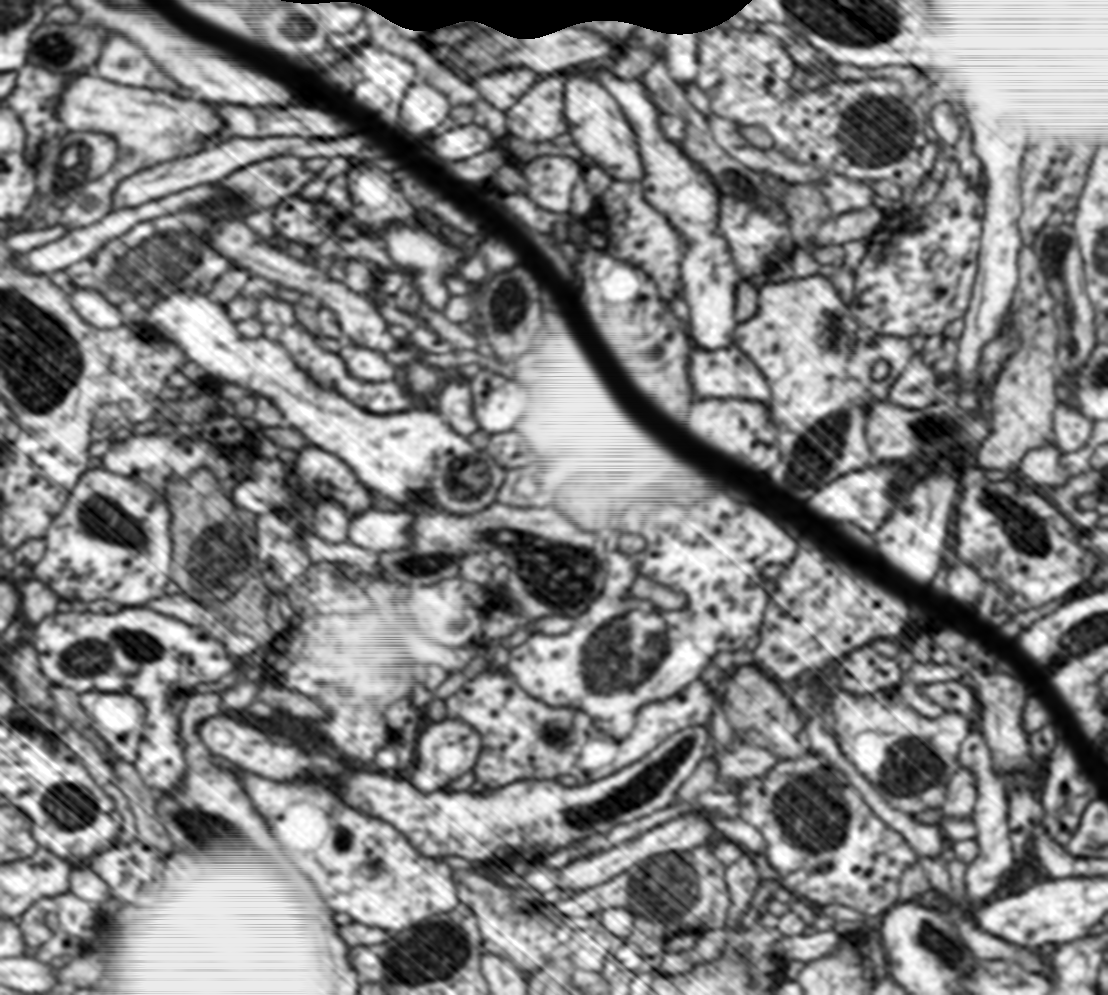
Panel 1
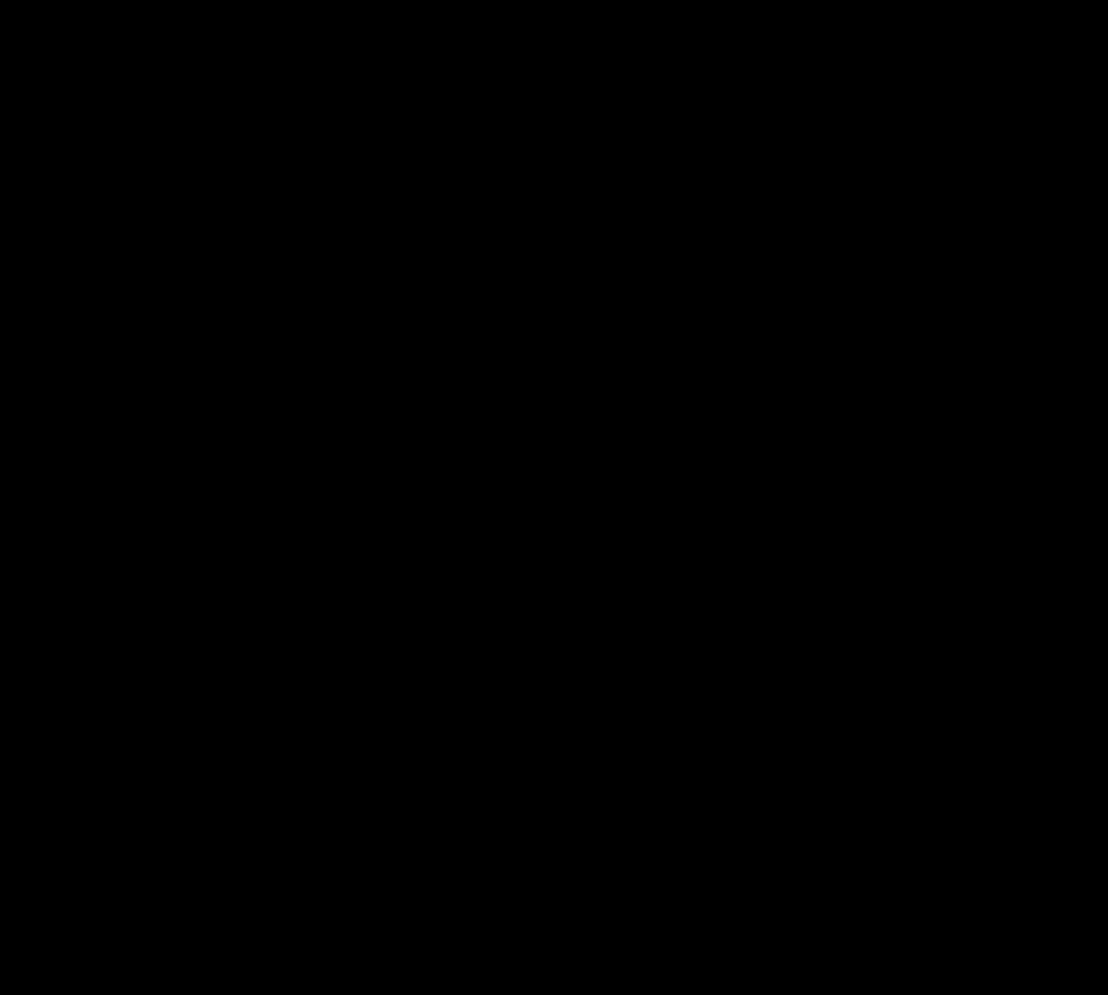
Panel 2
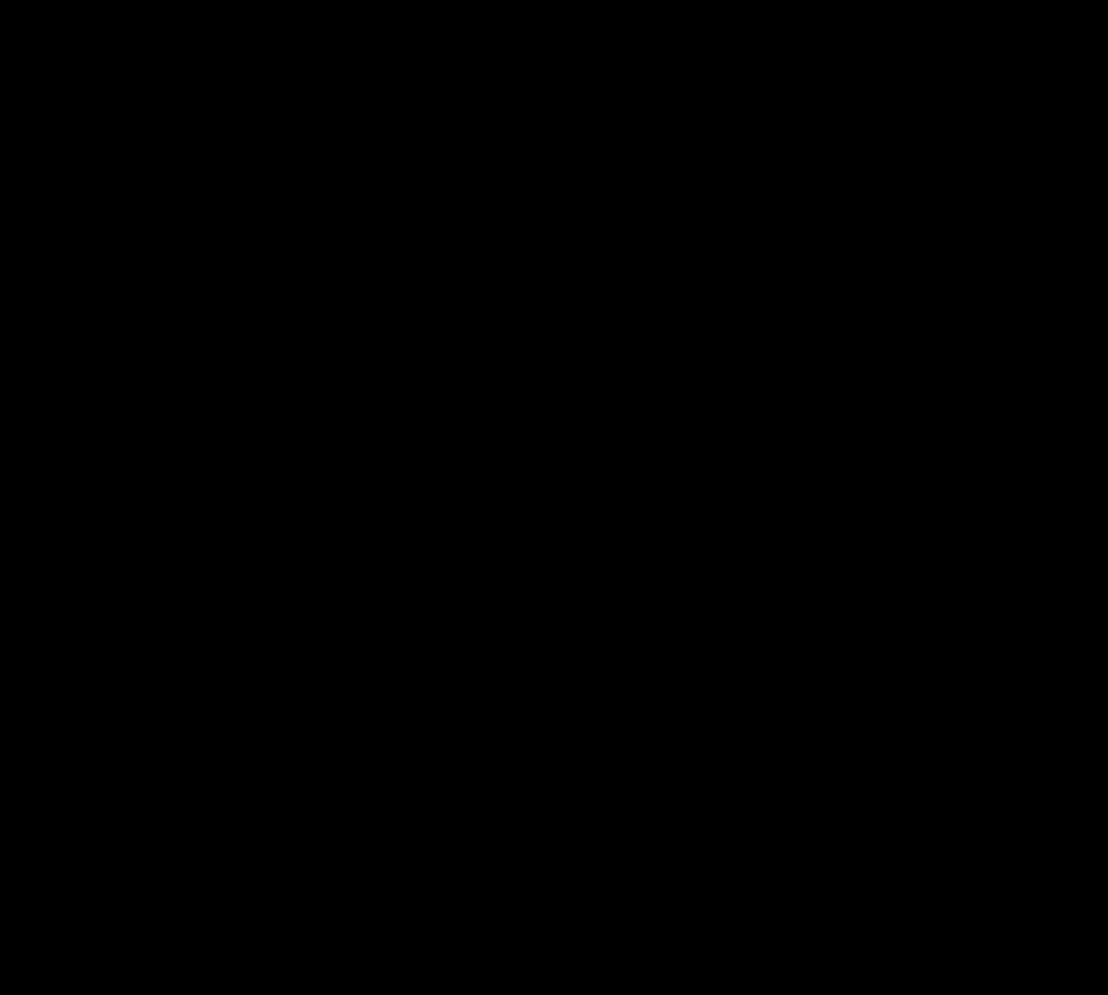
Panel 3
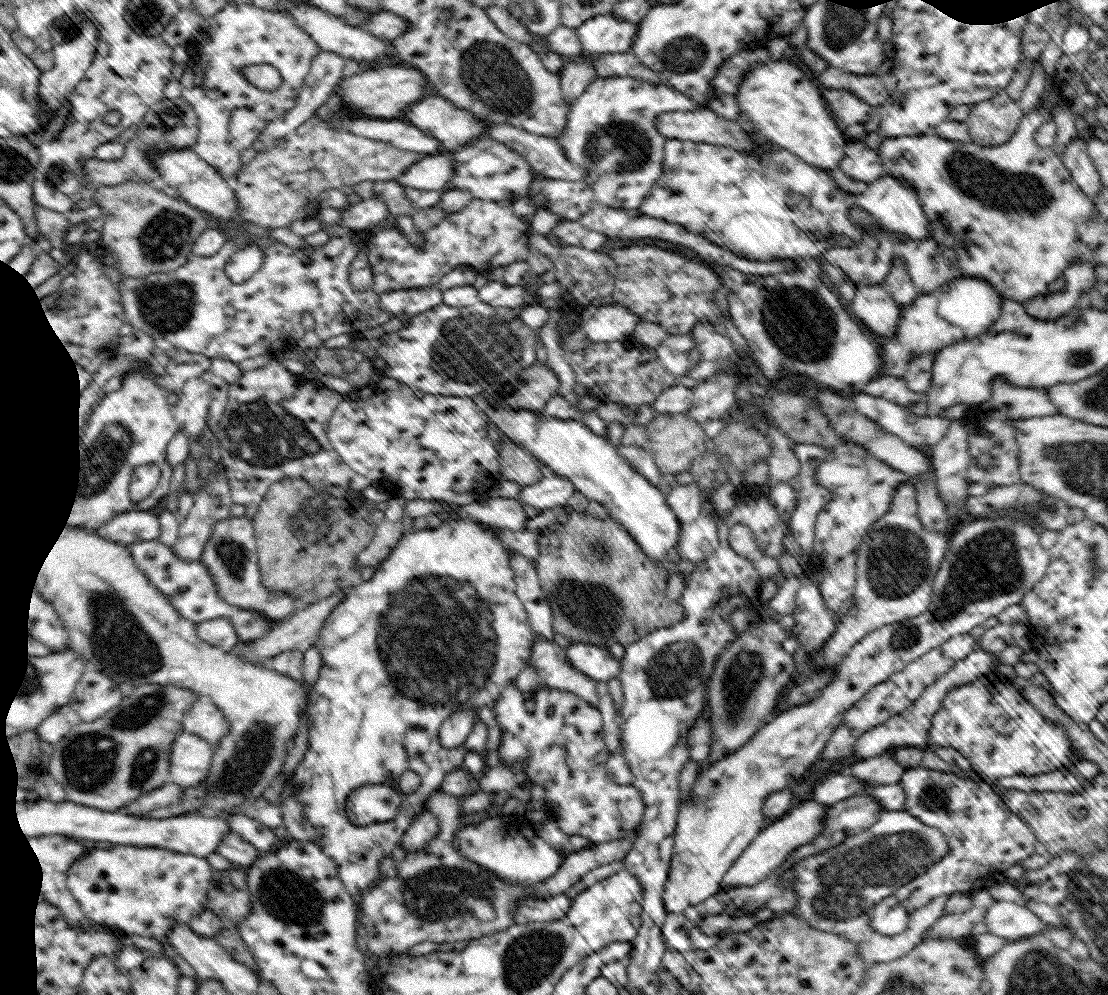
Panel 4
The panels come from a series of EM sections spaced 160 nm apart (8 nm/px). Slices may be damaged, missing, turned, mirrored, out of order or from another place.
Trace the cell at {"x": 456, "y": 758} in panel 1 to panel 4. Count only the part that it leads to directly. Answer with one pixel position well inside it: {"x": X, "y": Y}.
{"x": 597, "y": 662}

